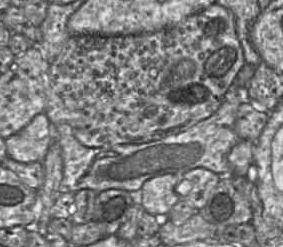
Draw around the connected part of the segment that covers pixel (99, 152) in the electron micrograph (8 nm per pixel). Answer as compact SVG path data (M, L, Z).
M232 84L227 90L217 111L209 118L202 120L178 134L141 144L120 144L114 146L87 147L74 136L71 126L65 122L54 125L53 138L56 138L62 149L63 178L62 190L76 193L82 189L91 189L100 193L108 189L121 189L138 194L145 181L163 174L183 174L194 168L206 168L221 177L234 175L228 161L230 150L241 140L235 127L237 111L241 103L248 101L248 90Z

